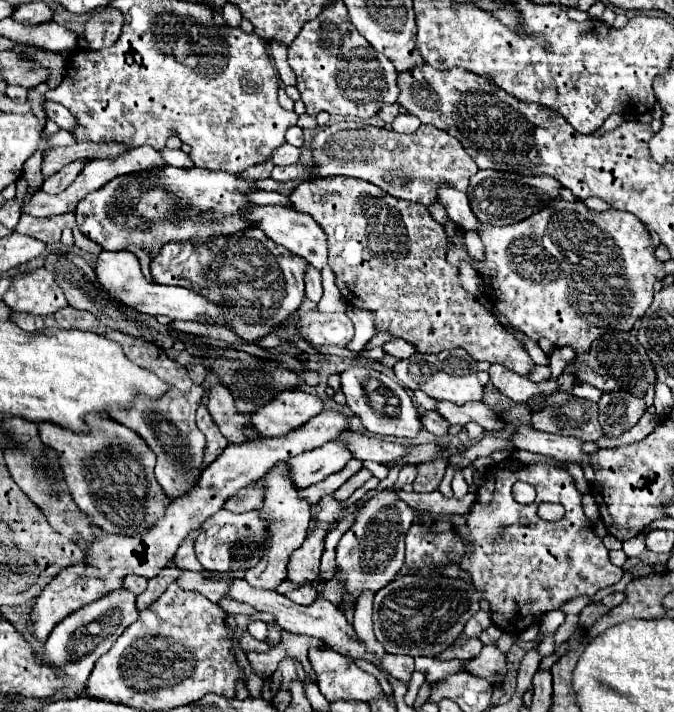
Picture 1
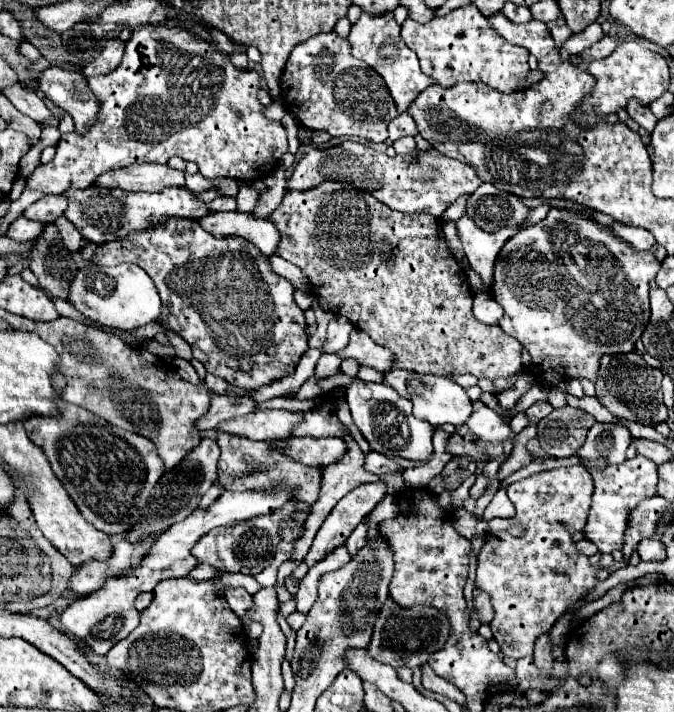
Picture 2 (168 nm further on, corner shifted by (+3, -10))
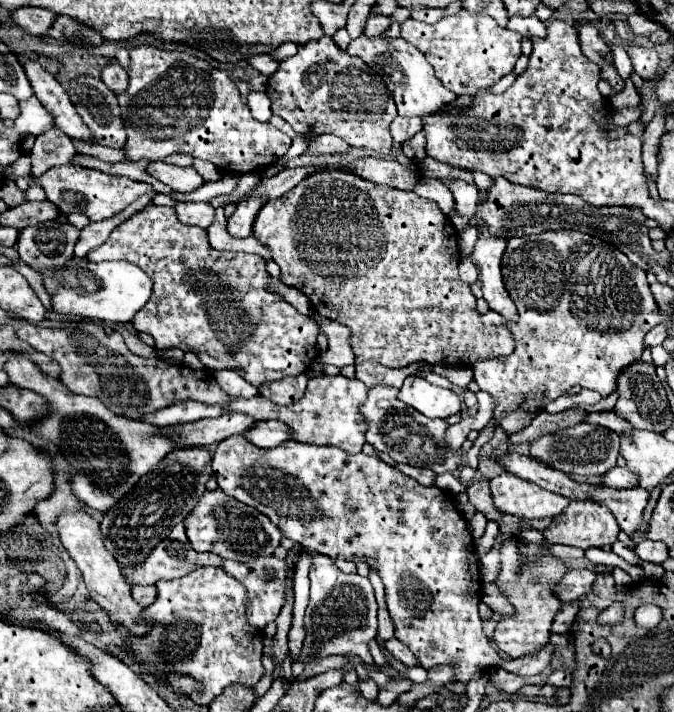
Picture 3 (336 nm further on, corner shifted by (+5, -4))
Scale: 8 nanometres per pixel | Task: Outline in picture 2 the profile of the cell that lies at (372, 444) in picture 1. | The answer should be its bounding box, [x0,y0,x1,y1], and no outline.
[281,437,347,467]

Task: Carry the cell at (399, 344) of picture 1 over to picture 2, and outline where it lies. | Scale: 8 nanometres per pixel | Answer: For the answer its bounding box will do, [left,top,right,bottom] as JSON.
[337,329,395,373]

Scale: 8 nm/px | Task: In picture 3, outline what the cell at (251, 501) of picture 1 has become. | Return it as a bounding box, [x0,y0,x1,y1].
[123,523,223,585]

